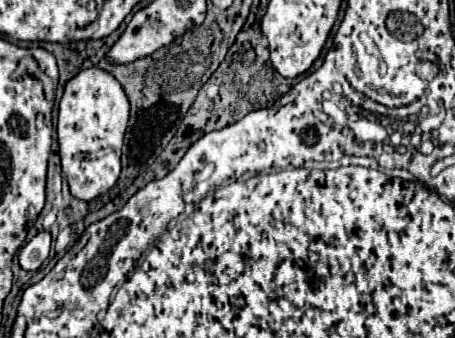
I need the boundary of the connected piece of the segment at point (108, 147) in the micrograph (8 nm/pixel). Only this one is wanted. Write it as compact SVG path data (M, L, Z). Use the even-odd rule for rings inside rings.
M93 66L77 72L67 82L59 102L57 142L63 176L75 198L89 202L113 188L121 172L121 146L127 122L129 98L113 74Z

